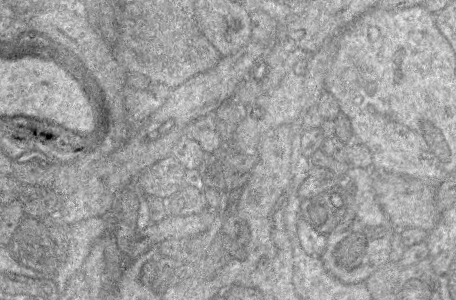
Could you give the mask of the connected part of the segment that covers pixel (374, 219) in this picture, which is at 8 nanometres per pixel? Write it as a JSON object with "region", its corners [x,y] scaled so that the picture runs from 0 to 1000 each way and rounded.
{"region":[[[770,553],[741,593],[741,613],[757,640],[759,707],[737,757],[715,783],[715,827],[702,860],[715,900],[737,930],[761,947],[792,943],[853,870],[857,797],[868,763],[827,670],[818,630],[818,563]]]}

